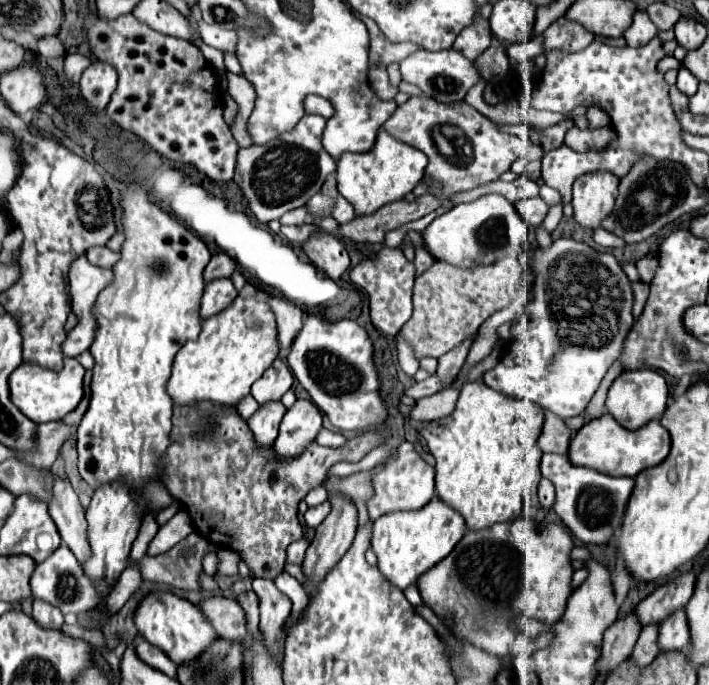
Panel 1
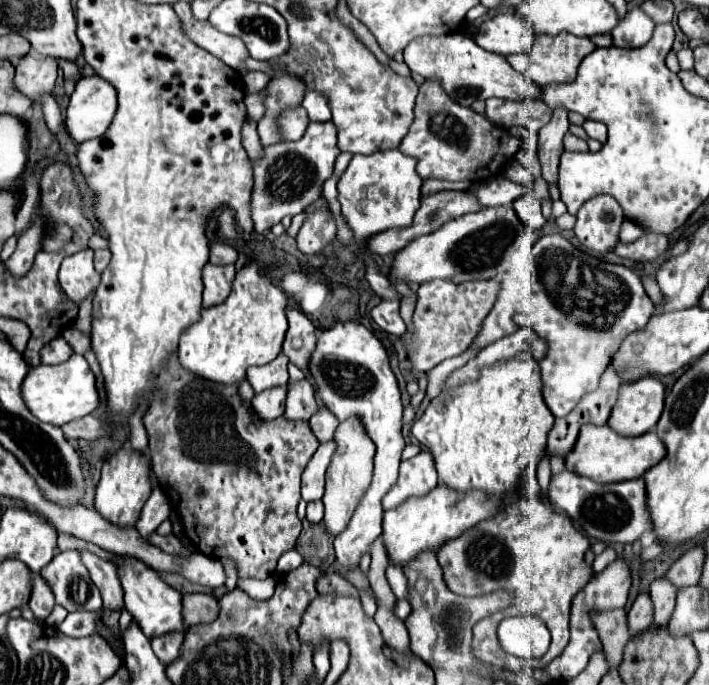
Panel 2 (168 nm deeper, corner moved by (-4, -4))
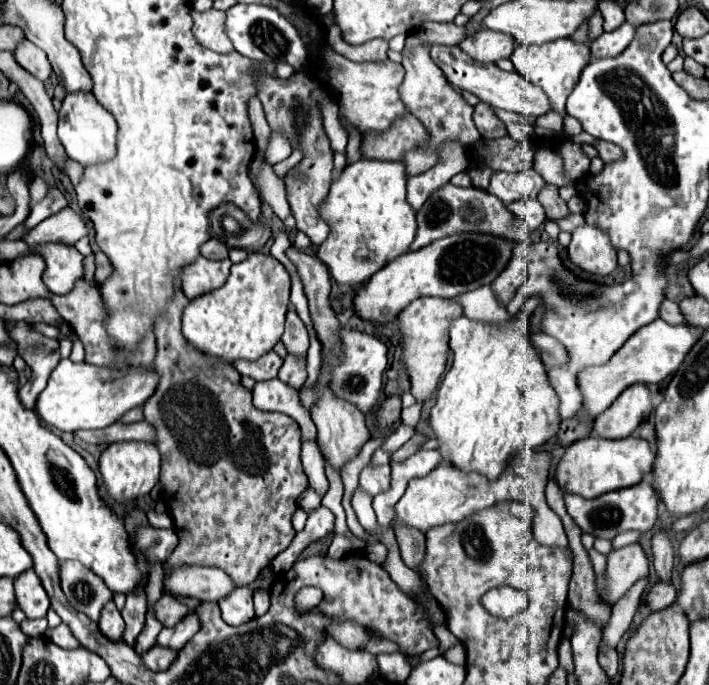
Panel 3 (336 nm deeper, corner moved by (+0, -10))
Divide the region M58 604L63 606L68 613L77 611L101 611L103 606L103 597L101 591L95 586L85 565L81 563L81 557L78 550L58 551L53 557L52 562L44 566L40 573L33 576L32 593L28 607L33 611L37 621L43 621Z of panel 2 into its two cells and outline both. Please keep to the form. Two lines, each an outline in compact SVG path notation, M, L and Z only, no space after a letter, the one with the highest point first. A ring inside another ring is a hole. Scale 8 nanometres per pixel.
M78 550L58 551L52 562L41 569L40 576L50 586L56 604L68 613L104 608L101 591L82 565Z
M37 573L32 579L32 593L27 606L33 611L37 621L44 622L48 618L47 616L52 613L55 604L54 594L50 586L46 585L43 577Z

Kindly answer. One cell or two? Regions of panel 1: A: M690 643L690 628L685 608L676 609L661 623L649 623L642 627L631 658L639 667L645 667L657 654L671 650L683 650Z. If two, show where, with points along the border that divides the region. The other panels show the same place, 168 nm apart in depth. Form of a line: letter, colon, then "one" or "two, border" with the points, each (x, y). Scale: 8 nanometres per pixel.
A: two, border (659, 623), (657, 644), (660, 650)

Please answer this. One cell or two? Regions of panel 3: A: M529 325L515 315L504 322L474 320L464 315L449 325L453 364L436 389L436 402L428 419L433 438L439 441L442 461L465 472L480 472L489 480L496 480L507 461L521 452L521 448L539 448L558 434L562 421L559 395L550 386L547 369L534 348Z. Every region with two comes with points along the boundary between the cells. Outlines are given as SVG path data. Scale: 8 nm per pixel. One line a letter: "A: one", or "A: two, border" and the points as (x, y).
A: one

